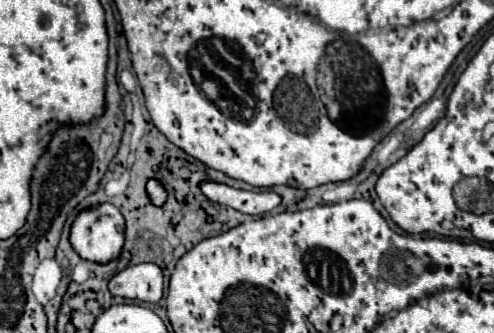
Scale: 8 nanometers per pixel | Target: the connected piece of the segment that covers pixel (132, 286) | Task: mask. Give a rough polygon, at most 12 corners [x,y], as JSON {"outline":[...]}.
{"outline":[[154,263],[126,267],[110,281],[110,293],[156,303],[162,269]]}

